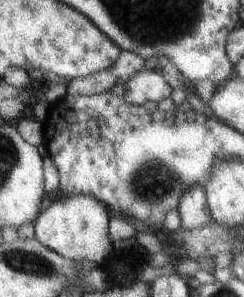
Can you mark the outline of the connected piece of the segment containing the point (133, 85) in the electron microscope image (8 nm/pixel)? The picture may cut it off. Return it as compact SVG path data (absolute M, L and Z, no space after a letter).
M159 69L138 71L124 86L124 97L130 105L134 103L142 106L148 101L160 103L162 99L172 97L172 87L164 79L164 72Z

